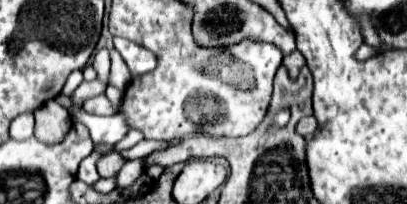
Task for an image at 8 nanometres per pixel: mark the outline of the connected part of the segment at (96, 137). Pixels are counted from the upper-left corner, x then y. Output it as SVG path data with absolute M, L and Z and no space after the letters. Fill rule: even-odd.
M81 111L79 119L81 119L81 123L85 123L89 127L91 139L95 145L99 145L99 143L115 145L129 131L129 127L125 125L125 121L119 113L115 113L111 117L95 117L95 115Z

